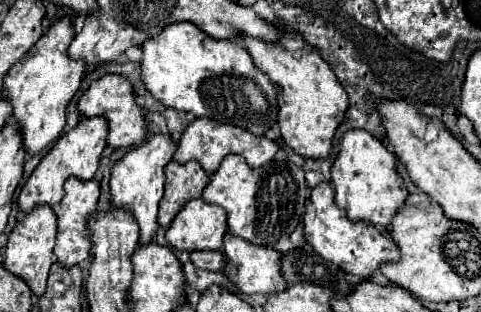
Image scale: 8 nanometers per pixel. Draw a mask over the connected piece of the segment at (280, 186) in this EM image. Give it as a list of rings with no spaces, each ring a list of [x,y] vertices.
[[[226,156],[210,184],[204,188],[202,200],[226,208],[230,234],[252,244],[256,244],[258,236],[258,246],[274,248],[280,236],[294,232],[308,194],[310,190],[306,188],[304,172],[288,160],[274,160],[264,168],[252,170],[242,156]]]

